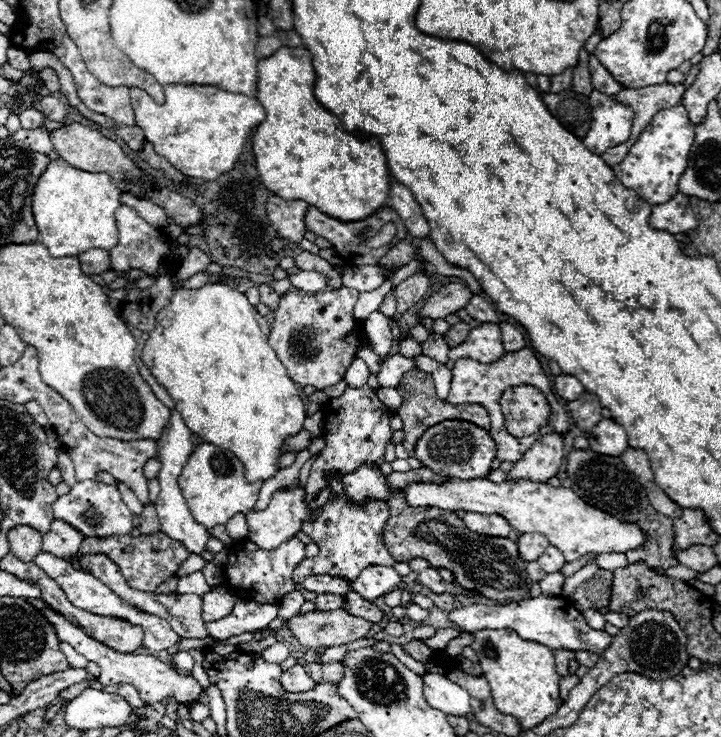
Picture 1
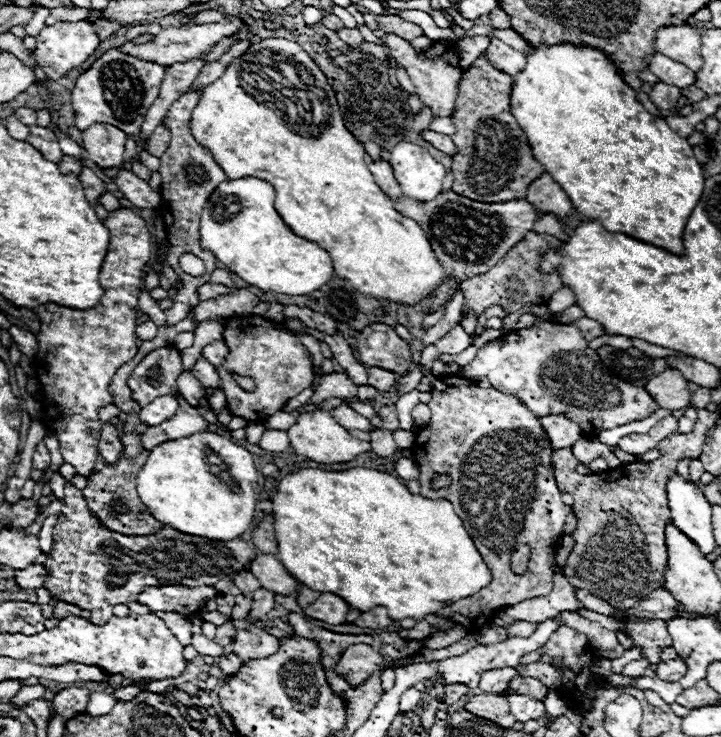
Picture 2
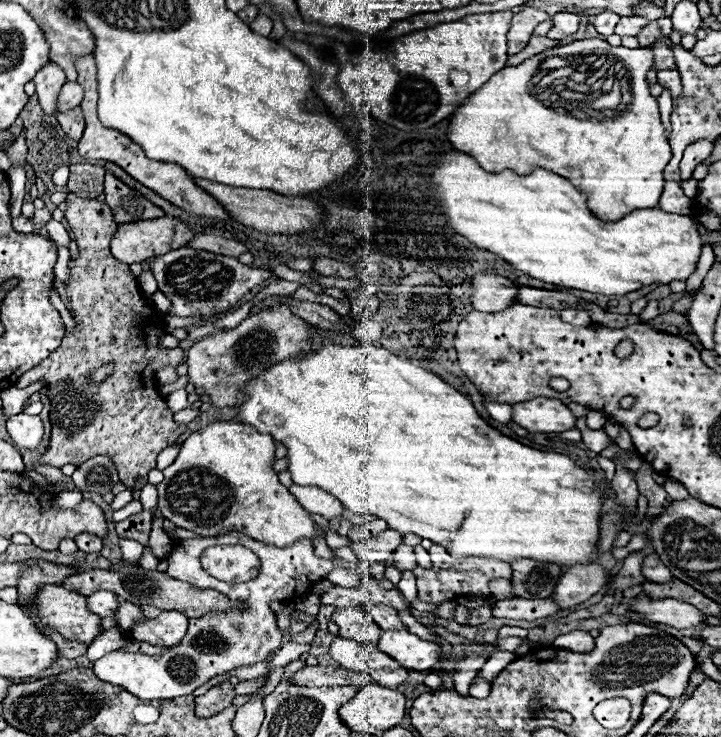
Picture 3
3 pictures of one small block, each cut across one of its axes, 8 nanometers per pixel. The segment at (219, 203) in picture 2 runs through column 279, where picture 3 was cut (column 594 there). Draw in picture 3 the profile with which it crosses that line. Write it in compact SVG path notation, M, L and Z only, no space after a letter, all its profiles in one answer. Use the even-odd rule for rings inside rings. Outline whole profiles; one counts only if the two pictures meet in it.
M450 150L450 152L442 152L436 156L436 162L432 164L434 172L430 172L426 176L426 184L424 184L424 192L436 200L436 204L442 208L442 214L448 222L448 226L458 232L460 236L464 236L468 242L476 244L480 250L486 250L486 252L492 252L496 254L498 258L506 260L508 264L512 264L514 268L522 270L524 274L536 278L536 280L542 280L542 282L548 282L548 284L556 284L556 286L566 286L566 288L576 288L576 290L586 290L586 292L594 292L594 294L604 294L604 296L624 296L628 292L636 292L640 290L642 286L648 286L652 282L660 282L660 284L670 284L672 280L686 280L694 268L696 268L696 260L700 256L700 250L702 250L702 240L700 240L700 234L698 234L698 228L694 224L694 218L690 216L682 216L682 214L670 214L670 212L664 212L660 208L646 208L646 210L634 210L630 214L626 214L624 218L616 220L616 222L606 222L598 216L594 216L590 210L588 210L588 198L582 190L578 190L568 178L564 176L558 176L546 168L532 168L528 174L518 174L516 170L510 170L506 168L504 172L486 172L482 170L470 156L458 152L458 150Z

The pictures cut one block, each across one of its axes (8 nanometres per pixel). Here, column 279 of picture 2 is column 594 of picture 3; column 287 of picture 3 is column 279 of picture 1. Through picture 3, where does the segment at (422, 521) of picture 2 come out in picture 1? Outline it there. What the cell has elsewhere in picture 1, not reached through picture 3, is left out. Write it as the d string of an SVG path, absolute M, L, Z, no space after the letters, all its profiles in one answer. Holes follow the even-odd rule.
M216 282L194 290L178 288L172 294L170 304L156 314L156 326L142 350L142 362L148 366L158 384L168 390L190 432L200 436L204 442L234 452L244 464L248 482L268 480L278 472L280 446L288 436L300 432L306 420L306 410L296 384L290 380L286 368L270 348L268 336L270 326L266 318L256 312L246 296Z

